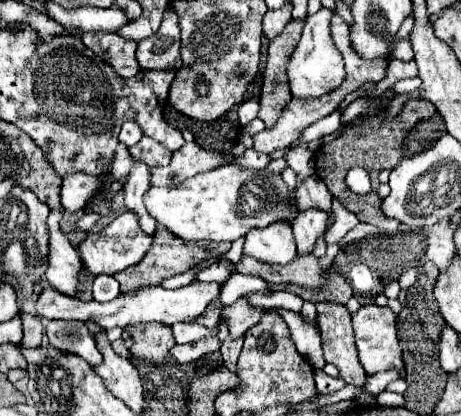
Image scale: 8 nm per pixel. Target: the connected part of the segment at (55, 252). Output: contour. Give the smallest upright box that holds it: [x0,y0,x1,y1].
[47,212,81,296]

